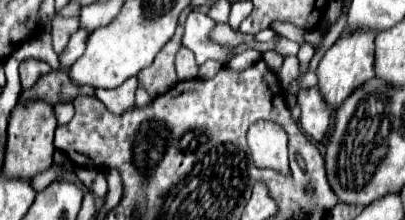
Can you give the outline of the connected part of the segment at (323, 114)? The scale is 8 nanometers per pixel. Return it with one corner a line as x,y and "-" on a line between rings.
309,88
309,90
299,90
297,94
297,104
301,108
301,128
313,138
313,140
323,140
323,136
327,134
327,128
331,124
331,110
325,106
321,94
317,88

